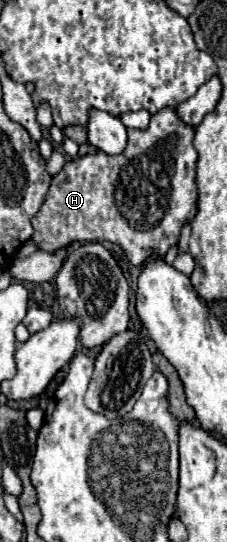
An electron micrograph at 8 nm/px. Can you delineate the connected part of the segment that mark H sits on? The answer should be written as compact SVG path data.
M162 109L152 115L146 131L128 129L128 145L120 155L106 155L96 151L94 155L86 155L82 159L72 159L64 165L64 169L52 177L50 191L40 207L40 211L32 217L34 235L30 241L38 247L38 251L56 253L58 249L72 247L76 241L110 241L122 247L126 259L140 267L144 265L152 253L164 257L170 247L178 243L180 229L196 217L198 211L198 187L196 187L196 161L198 153L192 147L194 129L184 125L174 109Z

